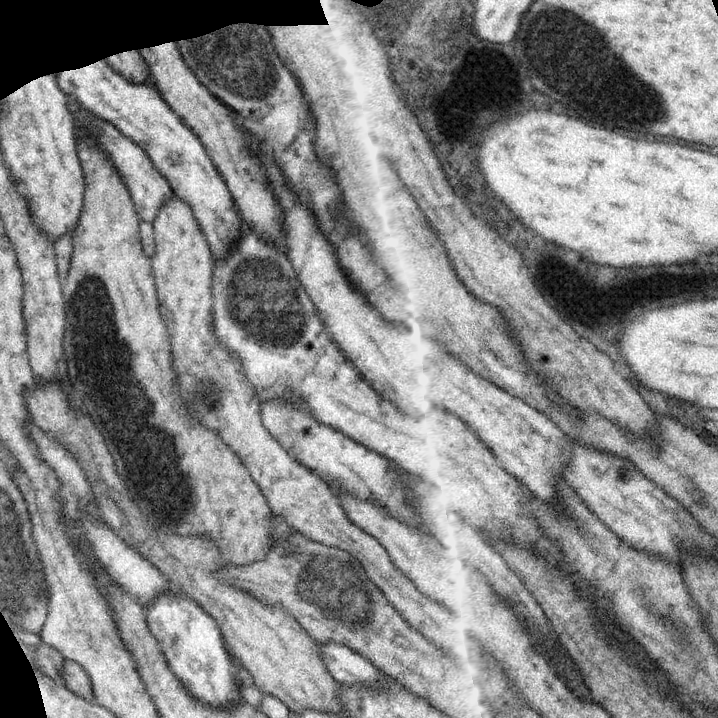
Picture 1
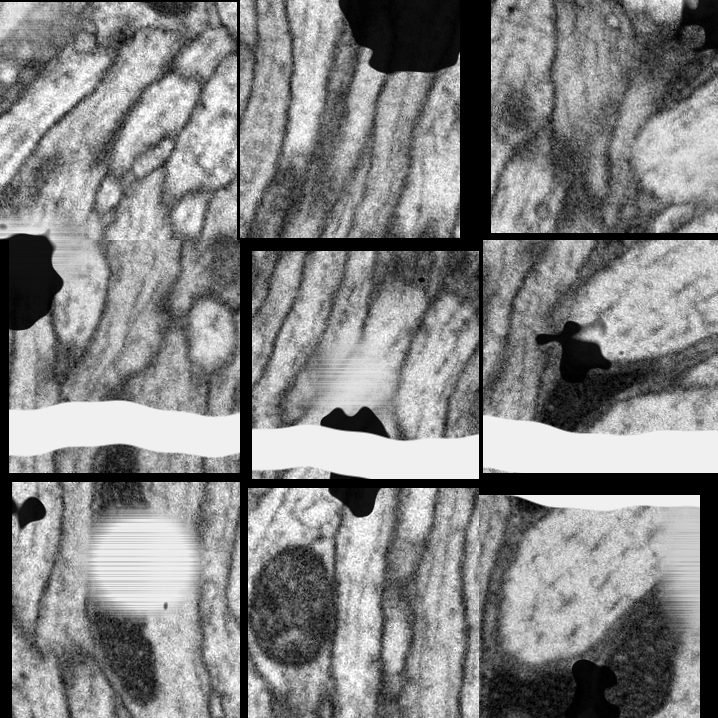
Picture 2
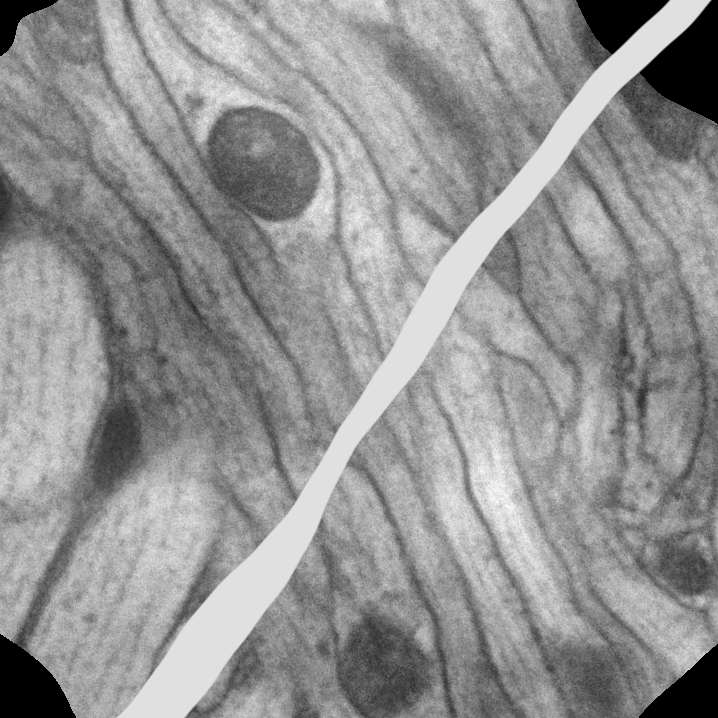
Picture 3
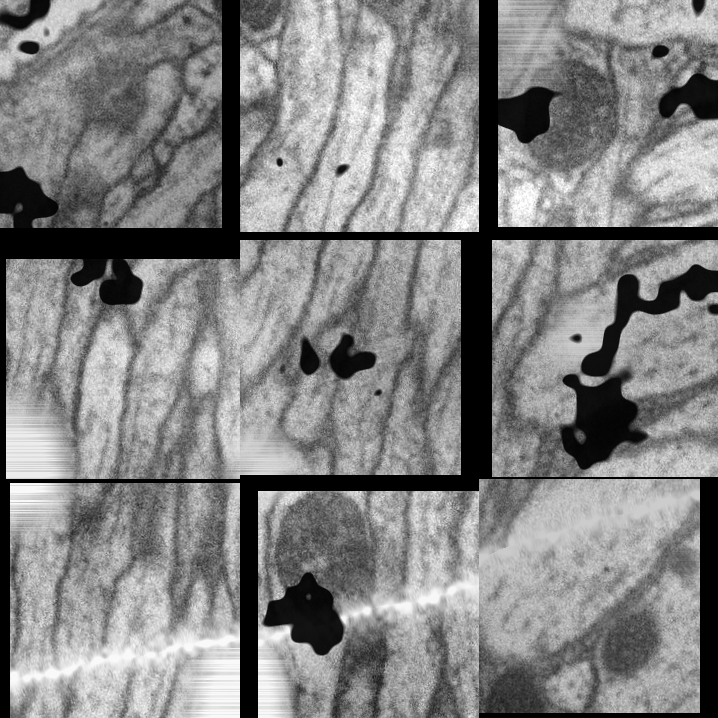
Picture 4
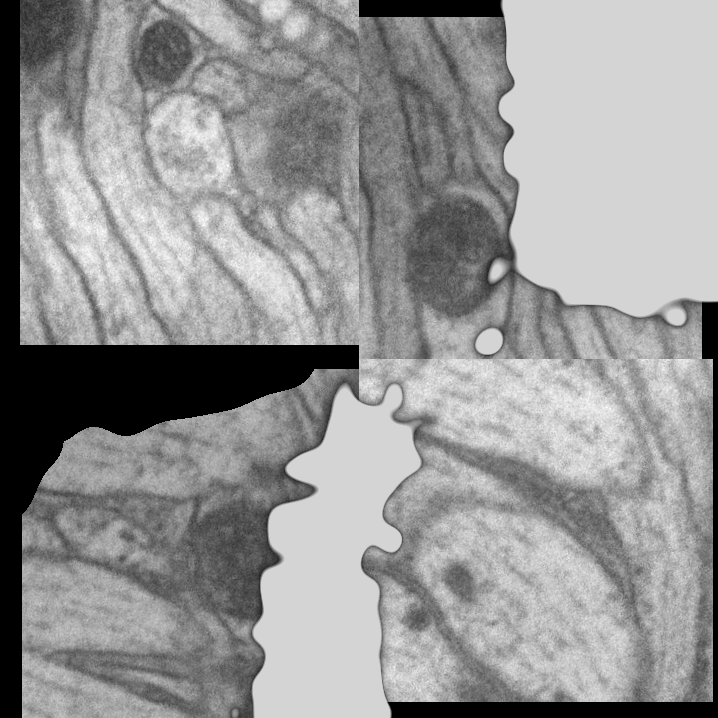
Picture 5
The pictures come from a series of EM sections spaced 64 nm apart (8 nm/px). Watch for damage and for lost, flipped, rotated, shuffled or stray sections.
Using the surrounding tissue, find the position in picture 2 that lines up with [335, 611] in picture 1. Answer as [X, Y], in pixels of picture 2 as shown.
[221, 240]

